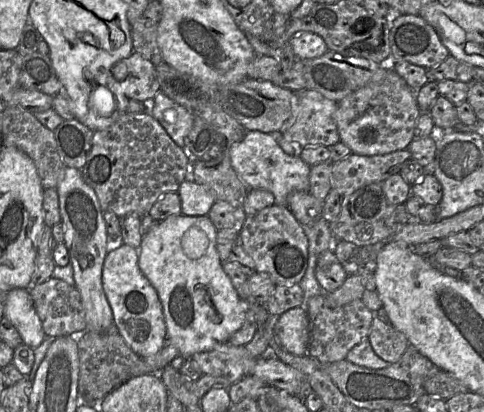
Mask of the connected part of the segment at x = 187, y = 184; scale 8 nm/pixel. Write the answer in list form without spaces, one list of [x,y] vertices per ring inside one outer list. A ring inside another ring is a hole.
[[[184,180],[178,194],[181,199],[181,214],[185,216],[205,216],[216,202],[212,190],[193,181]]]

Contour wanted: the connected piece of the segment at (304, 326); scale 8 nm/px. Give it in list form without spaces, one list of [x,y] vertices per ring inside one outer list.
[[[305,306],[289,309],[278,316],[274,335],[277,343],[287,352],[296,356],[307,354],[310,321]]]

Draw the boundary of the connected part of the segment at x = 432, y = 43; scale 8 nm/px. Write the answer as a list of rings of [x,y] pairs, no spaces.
[[[401,14],[391,22],[391,61],[406,61],[429,69],[449,55],[435,29],[421,16]]]

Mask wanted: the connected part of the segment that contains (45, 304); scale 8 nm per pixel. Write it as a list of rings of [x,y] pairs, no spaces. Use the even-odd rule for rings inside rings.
[[[52,277],[31,288],[30,295],[47,336],[71,336],[78,340],[79,335],[84,334],[85,310],[75,286]]]

